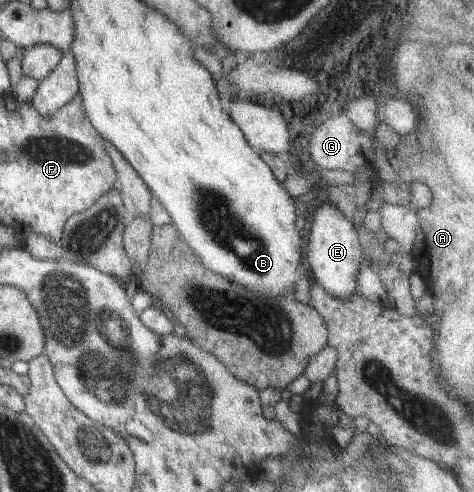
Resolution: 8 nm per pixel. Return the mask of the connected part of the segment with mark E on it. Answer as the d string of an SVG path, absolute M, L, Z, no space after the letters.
M324 204L316 208L313 214L313 222L311 224L311 234L309 234L309 242L305 246L305 256L307 262L313 272L313 277L319 285L321 285L329 294L335 298L345 300L348 296L357 292L357 275L361 265L366 261L361 260L362 242L361 236L358 235L358 229L353 220L348 219L337 207L333 204Z

